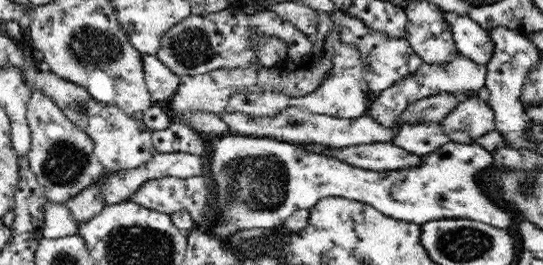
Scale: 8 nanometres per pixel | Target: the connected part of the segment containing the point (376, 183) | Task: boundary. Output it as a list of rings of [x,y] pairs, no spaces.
[[[248,134],[213,137],[211,141],[211,177],[215,183],[217,213],[219,223],[213,227],[213,235],[225,240],[223,235],[233,235],[235,231],[249,229],[280,230],[288,217],[299,209],[311,210],[325,197],[343,197],[368,203],[388,217],[421,225],[429,221],[464,218],[507,230],[515,223],[513,213],[507,207],[497,207],[497,201],[489,199],[485,193],[485,177],[496,160],[491,152],[476,143],[449,142],[431,153],[420,157],[420,166],[389,171],[361,169],[349,165],[334,156],[317,155],[302,151],[298,143],[281,143],[273,138],[249,137]]]

